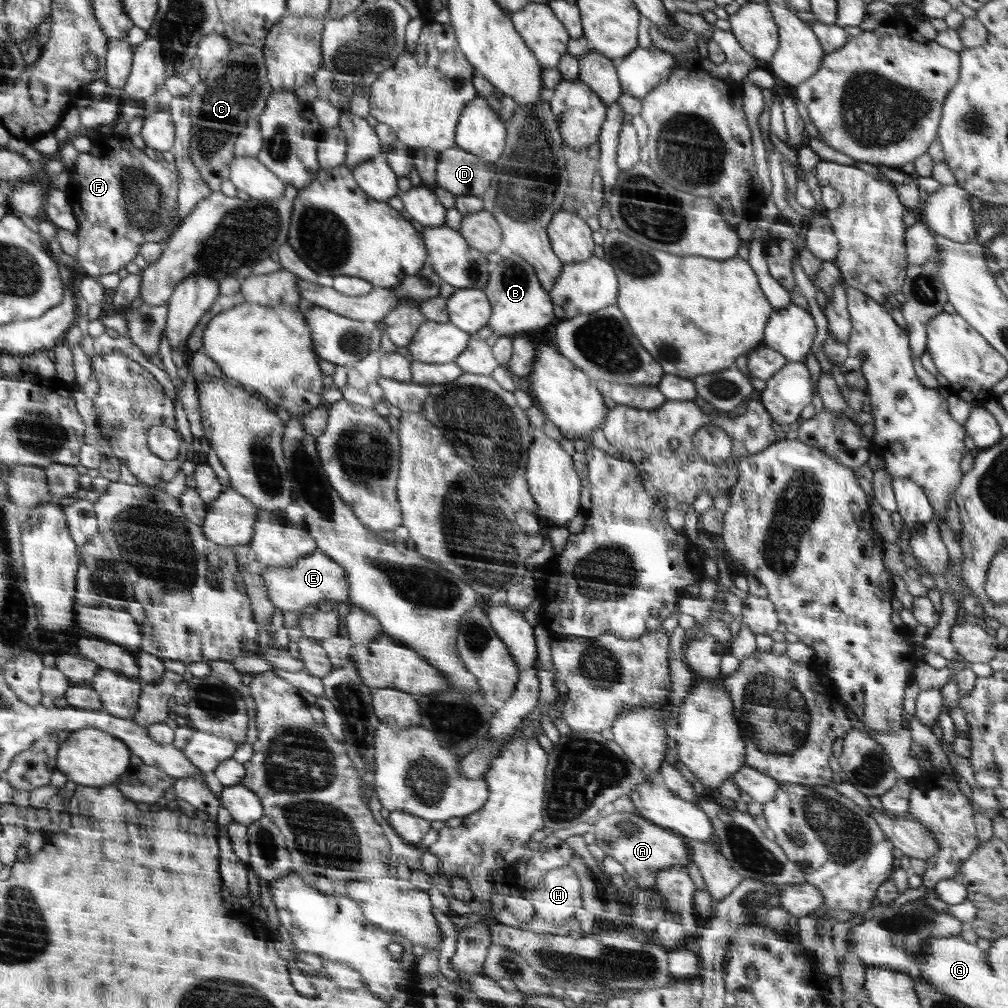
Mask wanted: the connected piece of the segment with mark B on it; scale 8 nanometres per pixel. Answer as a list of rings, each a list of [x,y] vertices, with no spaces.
[[[512,253],[498,264],[494,264],[483,289],[490,298],[493,314],[489,322],[492,333],[502,337],[513,337],[517,334],[529,333],[538,328],[545,327],[554,320],[554,302],[549,292],[543,288],[535,268],[522,256]]]

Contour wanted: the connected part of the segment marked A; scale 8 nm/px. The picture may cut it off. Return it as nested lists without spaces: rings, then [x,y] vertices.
[[[614,812],[606,818],[599,818],[591,828],[595,842],[605,856],[622,863],[625,872],[636,880],[641,889],[656,890],[658,872],[677,864],[690,866],[692,856],[686,838],[679,833],[654,825],[648,818],[635,812]]]

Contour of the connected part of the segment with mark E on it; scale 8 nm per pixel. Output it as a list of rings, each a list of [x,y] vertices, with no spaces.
[[[315,551],[299,559],[292,567],[268,567],[262,572],[268,600],[272,601],[276,612],[284,614],[288,611],[302,611],[306,607],[318,606],[320,603],[328,602],[337,605],[348,603],[350,588],[347,582],[347,573],[332,561],[326,553]]]

